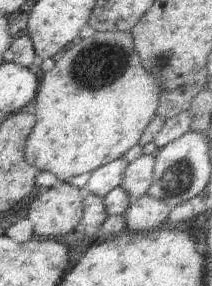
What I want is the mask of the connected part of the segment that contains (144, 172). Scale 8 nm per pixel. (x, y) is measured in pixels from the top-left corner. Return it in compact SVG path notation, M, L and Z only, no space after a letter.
M143 154L126 166L120 187L129 194L131 201L148 194L155 166L154 154Z

